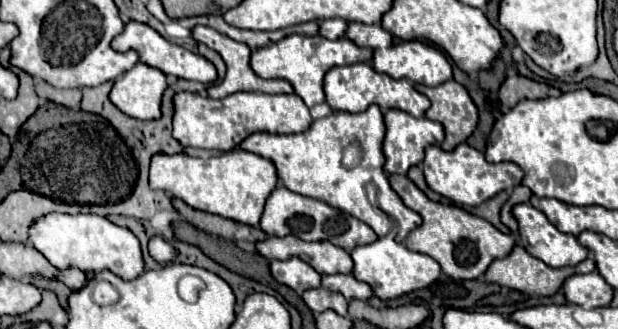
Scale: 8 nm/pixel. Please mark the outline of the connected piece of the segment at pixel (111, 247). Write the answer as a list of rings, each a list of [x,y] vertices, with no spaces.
[[[50,212],[36,218],[28,226],[28,238],[34,248],[58,270],[78,268],[82,272],[110,270],[122,280],[132,280],[144,272],[144,260],[138,238],[128,230],[112,224],[108,218],[96,214],[60,214]]]

